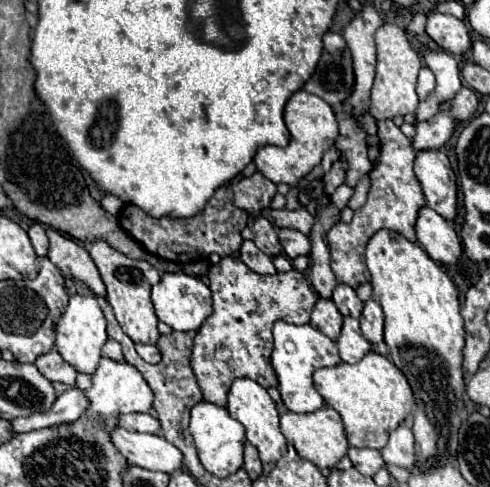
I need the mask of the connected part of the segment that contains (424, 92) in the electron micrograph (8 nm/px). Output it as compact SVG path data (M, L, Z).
M424 66L420 70L420 78L418 78L418 94L420 94L420 100L424 100L432 90L434 90L434 74L428 66Z

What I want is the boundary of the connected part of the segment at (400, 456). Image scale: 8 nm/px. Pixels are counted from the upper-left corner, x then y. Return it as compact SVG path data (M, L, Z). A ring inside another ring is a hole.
M398 426L388 444L382 448L382 458L386 464L394 464L400 468L410 468L414 464L414 434L406 426Z

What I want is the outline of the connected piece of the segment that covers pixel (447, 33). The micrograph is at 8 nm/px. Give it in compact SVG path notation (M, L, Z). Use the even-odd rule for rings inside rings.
M436 10L426 14L426 34L450 54L464 54L472 46L466 24L454 16L446 16Z

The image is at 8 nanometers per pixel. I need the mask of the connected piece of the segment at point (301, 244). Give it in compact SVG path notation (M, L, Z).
M282 228L278 230L278 240L290 260L296 256L310 256L310 240L306 234L294 228Z

